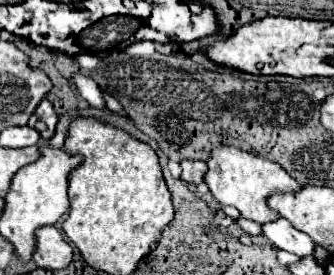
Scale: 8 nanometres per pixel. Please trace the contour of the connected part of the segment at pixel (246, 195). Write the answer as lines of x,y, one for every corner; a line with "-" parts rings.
218,146
218,150
212,150
206,172
206,184
212,192
212,196
222,204
222,206
234,206
242,214
242,218
254,220
258,224
268,224
280,218
278,212
270,210
266,200
272,194
282,194
282,192
298,192
302,188
300,182
296,182
282,166
260,158
252,152
244,152
240,148
232,146

